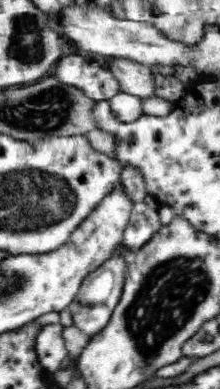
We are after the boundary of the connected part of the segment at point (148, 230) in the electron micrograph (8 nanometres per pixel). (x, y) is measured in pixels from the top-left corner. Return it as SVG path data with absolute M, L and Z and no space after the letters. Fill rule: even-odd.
M145 200L136 202L132 207L128 225L123 233L122 244L126 246L128 255L131 255L132 250L135 251L144 245L160 226L162 224L158 220L156 210L152 209Z

